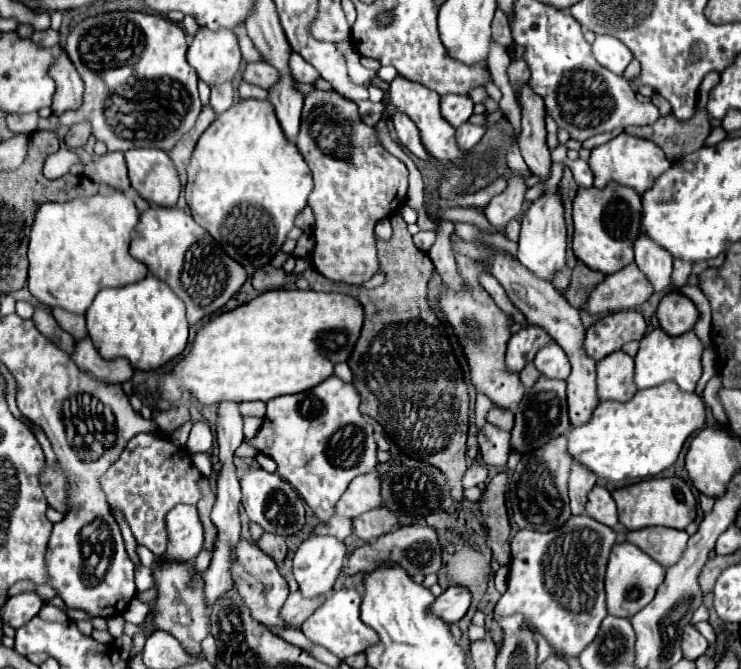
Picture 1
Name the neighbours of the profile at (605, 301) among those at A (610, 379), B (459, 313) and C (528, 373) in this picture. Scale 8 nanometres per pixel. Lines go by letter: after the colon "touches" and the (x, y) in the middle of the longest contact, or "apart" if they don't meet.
A: apart
B: apart
C: apart

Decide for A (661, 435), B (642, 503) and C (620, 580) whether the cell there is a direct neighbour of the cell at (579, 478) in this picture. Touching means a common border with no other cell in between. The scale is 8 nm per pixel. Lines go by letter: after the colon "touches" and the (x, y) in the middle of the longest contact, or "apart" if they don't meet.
A: touches (588, 470)
B: apart
C: apart

